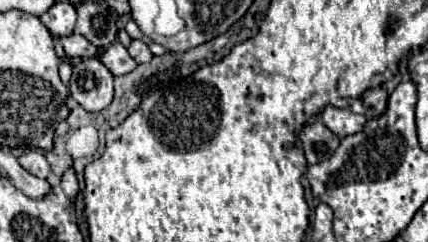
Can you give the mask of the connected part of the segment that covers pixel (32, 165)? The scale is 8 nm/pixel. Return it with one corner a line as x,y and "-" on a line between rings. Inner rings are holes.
29,148
25,154
19,156
19,164
31,172
33,176
39,176
39,178
47,178
51,168
49,168
49,162
45,160
43,152
37,150
37,148

